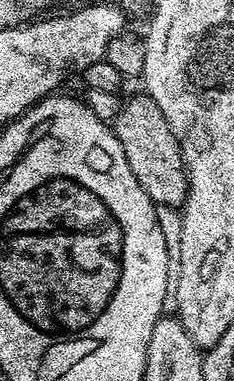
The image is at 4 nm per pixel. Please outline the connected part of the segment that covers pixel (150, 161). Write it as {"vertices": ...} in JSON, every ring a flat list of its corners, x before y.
{"vertices":[[138,92,124,101,113,121,113,129,137,184,156,206,182,207,187,200,187,171,183,169,183,153,177,136,169,128,169,120,157,108,157,104,146,92]]}

